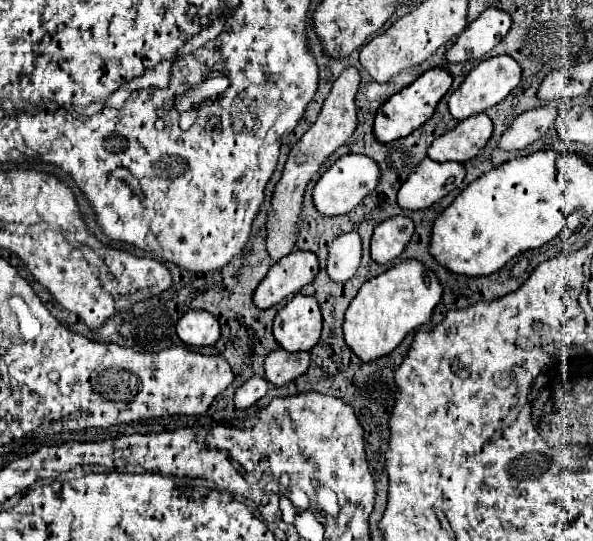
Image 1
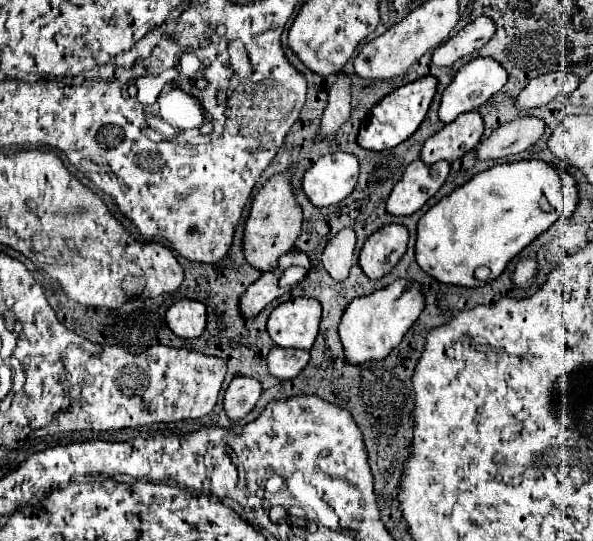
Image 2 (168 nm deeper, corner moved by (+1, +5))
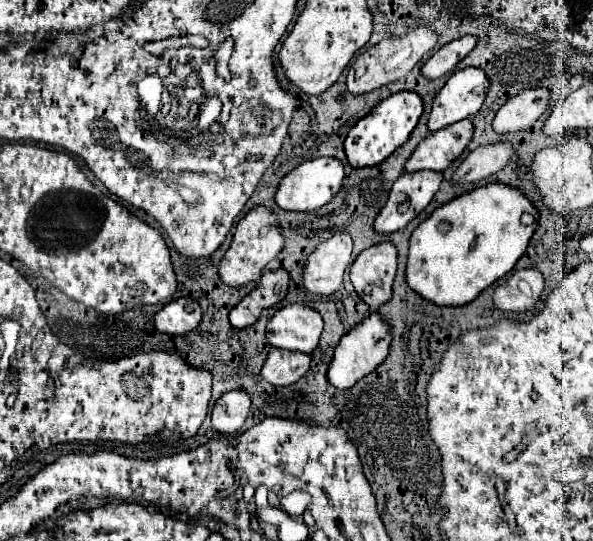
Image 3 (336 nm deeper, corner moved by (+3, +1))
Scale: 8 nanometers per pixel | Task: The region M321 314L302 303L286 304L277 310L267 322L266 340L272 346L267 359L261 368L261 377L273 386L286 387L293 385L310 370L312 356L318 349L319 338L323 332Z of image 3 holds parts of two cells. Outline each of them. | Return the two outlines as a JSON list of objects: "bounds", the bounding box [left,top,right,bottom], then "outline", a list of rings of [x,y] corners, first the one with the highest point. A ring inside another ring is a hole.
[{"bounds":[266,303,323,355],"outline":[[[302,303],[286,304],[267,322],[266,340],[274,348],[311,355],[323,332],[321,314]]]},{"bounds":[260,348,311,387],"outline":[[[281,348],[270,349],[260,372],[268,384],[280,387],[293,385],[310,370],[311,355]]]}]

